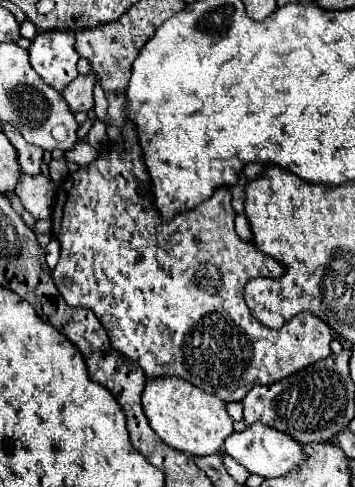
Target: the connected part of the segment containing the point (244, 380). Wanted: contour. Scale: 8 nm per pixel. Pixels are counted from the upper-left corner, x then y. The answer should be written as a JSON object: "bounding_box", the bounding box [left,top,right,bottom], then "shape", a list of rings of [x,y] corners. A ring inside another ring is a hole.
{"bounding_box":[52,121,332,403],"shape":[[[126,121],[120,133],[122,141],[116,143],[116,147],[100,151],[94,163],[80,167],[64,181],[64,205],[54,205],[52,233],[60,241],[60,261],[52,277],[68,305],[92,309],[108,331],[112,349],[138,363],[148,377],[174,375],[226,403],[242,401],[256,383],[276,383],[330,357],[332,329],[314,313],[302,311],[282,329],[268,329],[250,313],[242,297],[246,283],[258,277],[278,278],[286,271],[278,261],[260,253],[252,241],[244,241],[236,235],[236,211],[232,209],[230,187],[218,187],[210,199],[164,221],[156,211],[150,211],[152,181],[142,157],[136,125]],[[132,169],[140,171],[140,179]]]}

